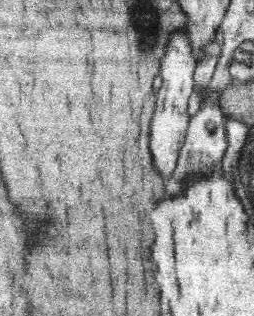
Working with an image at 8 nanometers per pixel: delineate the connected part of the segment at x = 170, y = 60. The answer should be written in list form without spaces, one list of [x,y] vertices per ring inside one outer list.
[[[177,29],[171,36],[166,46],[164,55],[160,60],[159,91],[156,94],[156,106],[149,122],[149,151],[153,166],[159,175],[172,174],[178,163],[178,156],[183,146],[188,122],[187,113],[189,98],[193,94],[193,71],[197,64],[195,55],[187,37]]]

